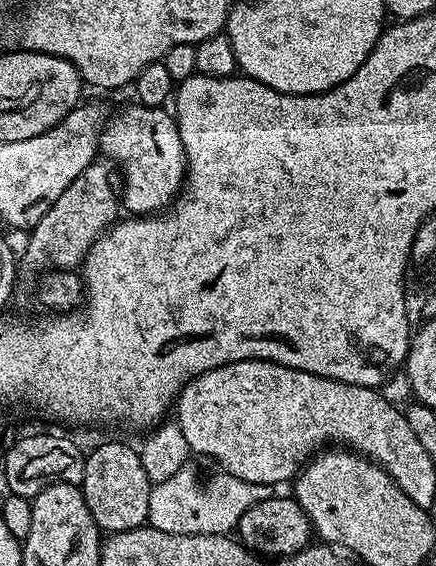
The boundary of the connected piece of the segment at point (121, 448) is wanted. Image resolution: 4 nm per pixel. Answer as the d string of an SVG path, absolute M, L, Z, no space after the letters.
M100 443L84 457L84 476L78 484L84 500L101 532L115 533L143 527L148 522L150 493L153 483L142 469L139 450L128 443Z

